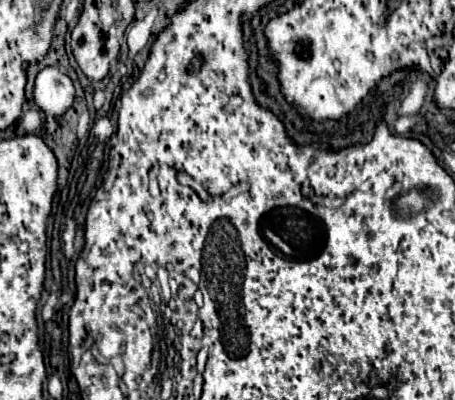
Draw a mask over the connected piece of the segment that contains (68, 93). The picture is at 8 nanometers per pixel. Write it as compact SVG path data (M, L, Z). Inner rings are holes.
M58 68L40 70L34 80L32 100L34 104L50 116L62 116L74 102L72 80ZM38 90L38 94L34 94ZM56 108L57 110L54 110Z

